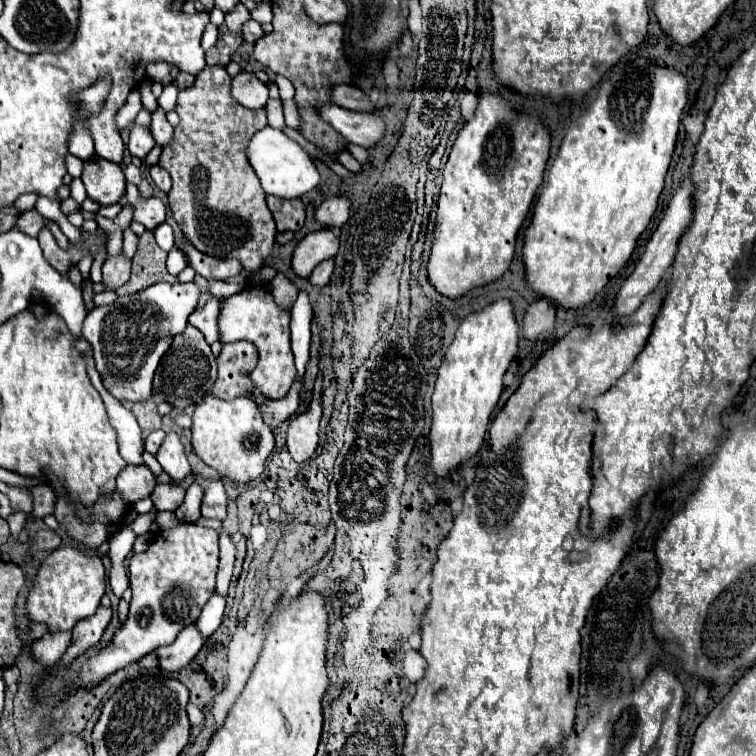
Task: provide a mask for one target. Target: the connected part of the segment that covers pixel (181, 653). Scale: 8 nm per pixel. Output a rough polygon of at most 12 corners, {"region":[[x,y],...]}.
{"region":[[186,626],[172,644],[156,650],[160,668],[188,666],[206,638]]}

